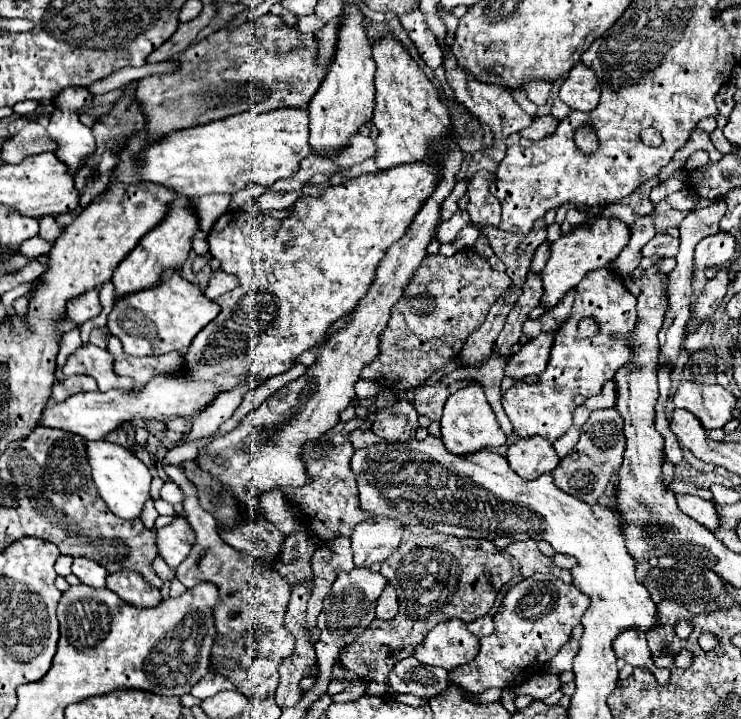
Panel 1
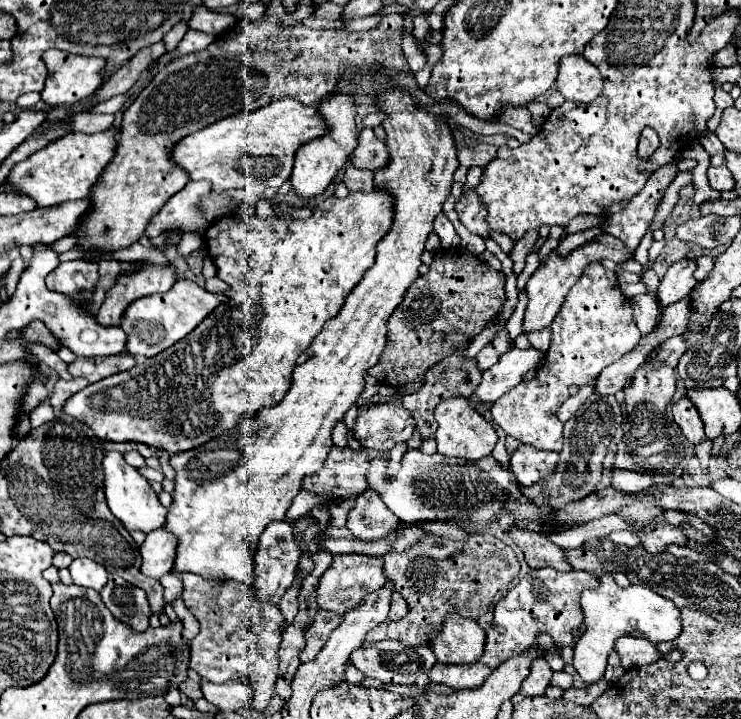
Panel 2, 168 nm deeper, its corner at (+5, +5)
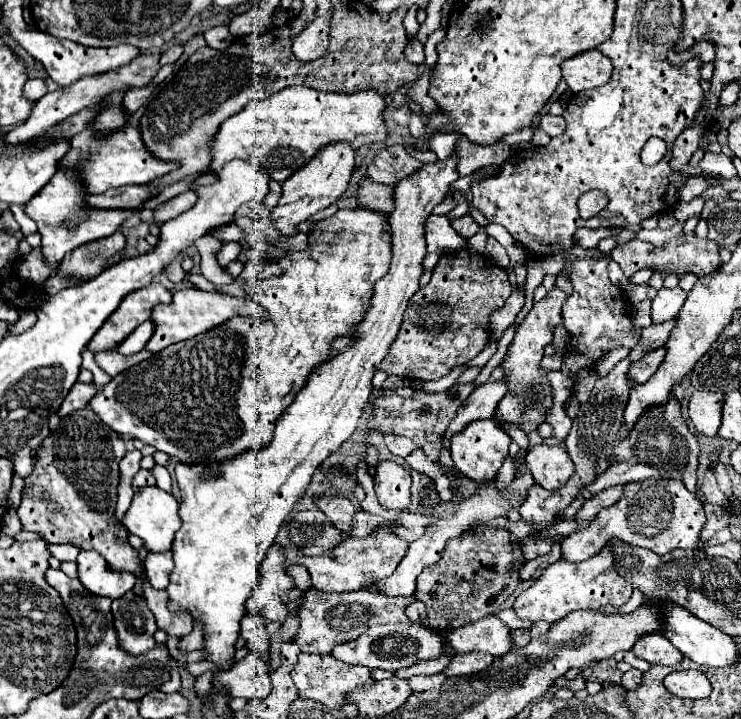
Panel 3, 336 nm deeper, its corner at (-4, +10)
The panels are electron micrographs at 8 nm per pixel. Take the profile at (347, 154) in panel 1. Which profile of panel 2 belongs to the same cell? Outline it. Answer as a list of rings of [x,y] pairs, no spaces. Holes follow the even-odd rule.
[[[370,127],[362,129],[360,139],[358,139],[358,147],[352,151],[350,163],[358,169],[380,169],[384,167],[388,161],[388,149],[382,141],[376,139],[374,131]]]

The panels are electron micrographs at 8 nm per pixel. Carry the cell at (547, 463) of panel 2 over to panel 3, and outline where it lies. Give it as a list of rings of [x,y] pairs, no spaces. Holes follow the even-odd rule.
[[[537,446],[525,456],[525,464],[533,472],[533,478],[545,490],[559,490],[575,474],[573,460],[567,450],[557,446]]]

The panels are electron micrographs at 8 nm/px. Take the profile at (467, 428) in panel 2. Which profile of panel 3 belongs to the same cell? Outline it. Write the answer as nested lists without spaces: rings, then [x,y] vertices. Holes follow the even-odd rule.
[[[481,420],[481,422],[471,422],[469,426],[465,426],[465,430],[461,430],[461,434],[457,434],[457,438],[453,438],[453,446],[449,450],[451,450],[451,458],[455,462],[455,468],[465,478],[469,478],[473,482],[487,482],[487,480],[493,480],[497,476],[499,468],[503,466],[503,462],[509,454],[509,444],[511,444],[509,434],[503,432],[495,420]]]

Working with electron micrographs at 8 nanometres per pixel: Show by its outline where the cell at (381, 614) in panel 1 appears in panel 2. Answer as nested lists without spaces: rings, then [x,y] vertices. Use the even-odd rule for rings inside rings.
[[[392,591],[392,601],[390,601],[390,613],[388,613],[388,617],[390,619],[402,619],[406,615],[406,611],[408,611],[408,605],[400,597],[400,593]]]

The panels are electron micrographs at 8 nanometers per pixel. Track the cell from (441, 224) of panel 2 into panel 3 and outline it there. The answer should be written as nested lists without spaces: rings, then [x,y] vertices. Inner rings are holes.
[[[447,216],[427,218],[425,240],[427,240],[427,252],[435,252],[435,254],[447,254],[447,252],[465,248],[465,242],[461,242],[461,238],[457,238],[455,230],[449,226]]]

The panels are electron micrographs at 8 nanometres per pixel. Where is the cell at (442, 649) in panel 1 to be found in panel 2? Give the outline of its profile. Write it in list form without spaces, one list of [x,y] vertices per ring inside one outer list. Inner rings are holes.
[[[448,613],[430,647],[440,663],[474,663],[484,649],[484,631],[476,621]]]

